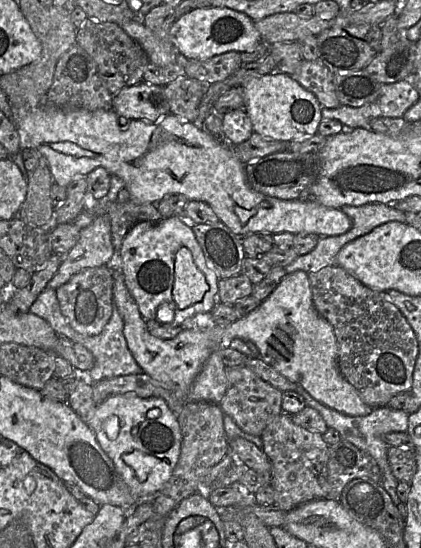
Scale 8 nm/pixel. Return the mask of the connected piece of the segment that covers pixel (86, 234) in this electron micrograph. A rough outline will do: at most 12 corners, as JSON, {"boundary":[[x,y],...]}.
{"boundary":[[110,220],[81,230],[46,288],[84,269],[105,266],[113,253]]}

